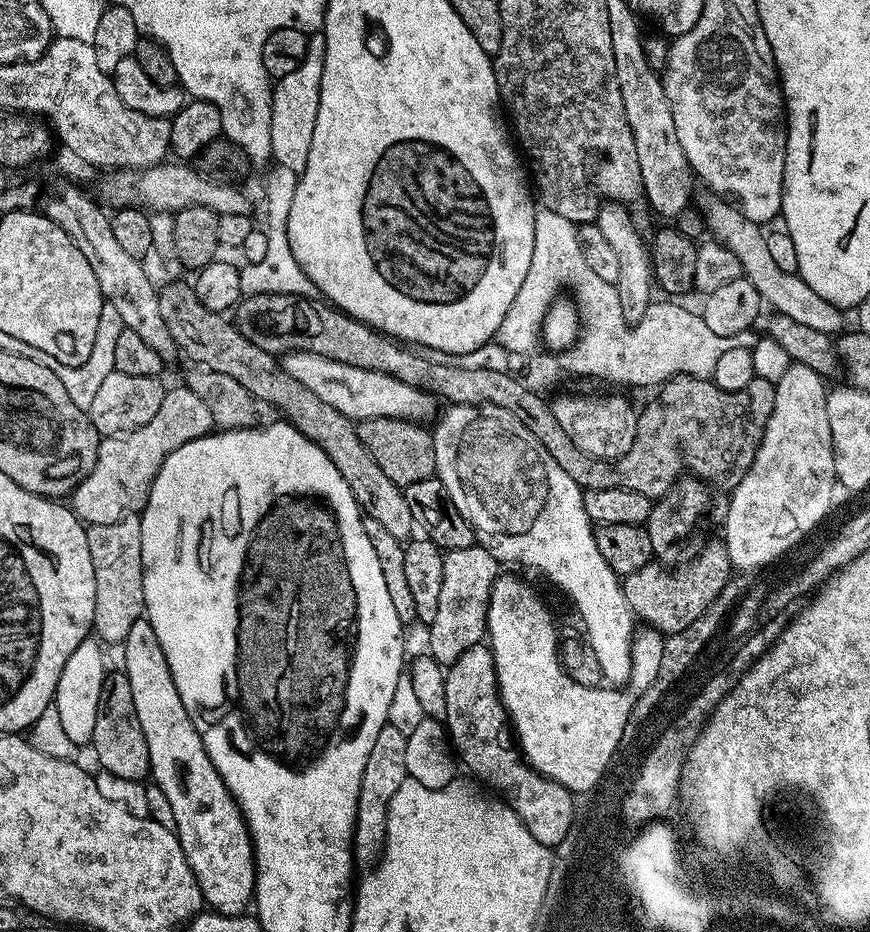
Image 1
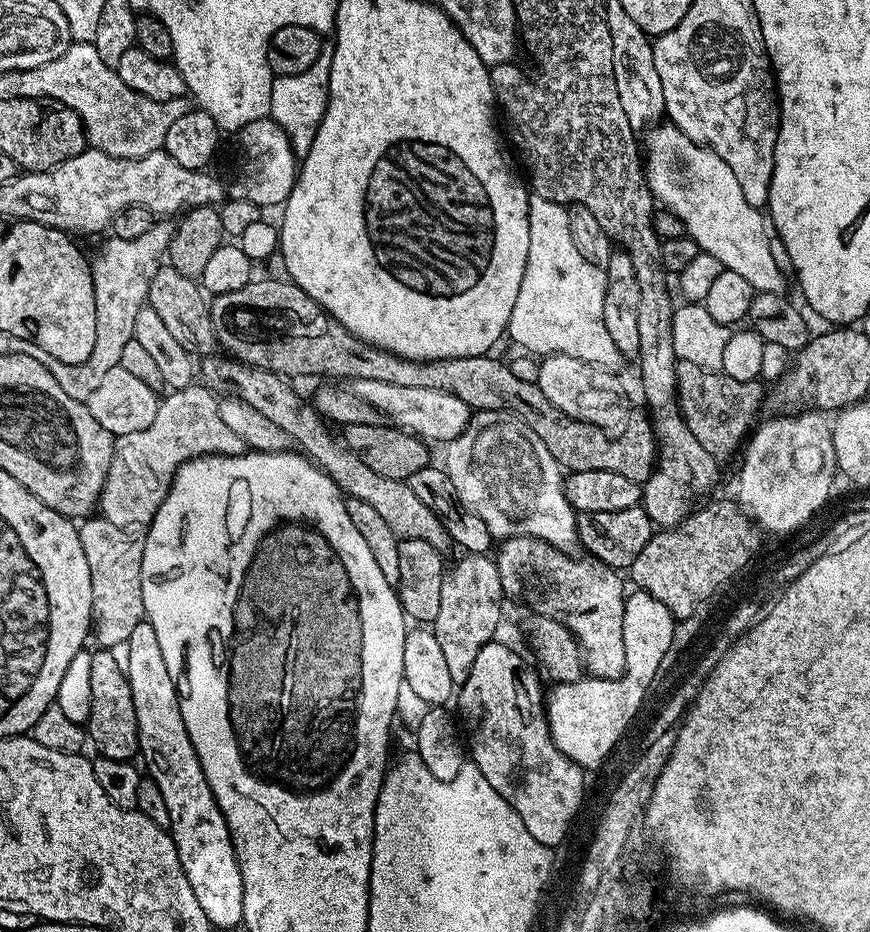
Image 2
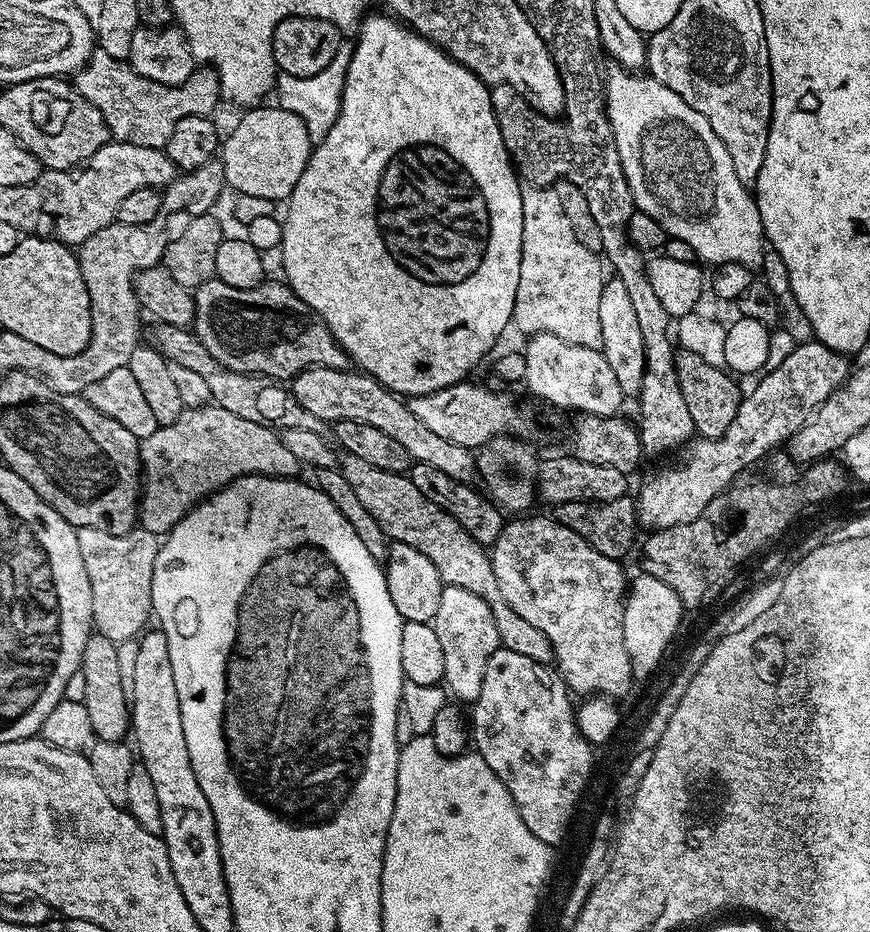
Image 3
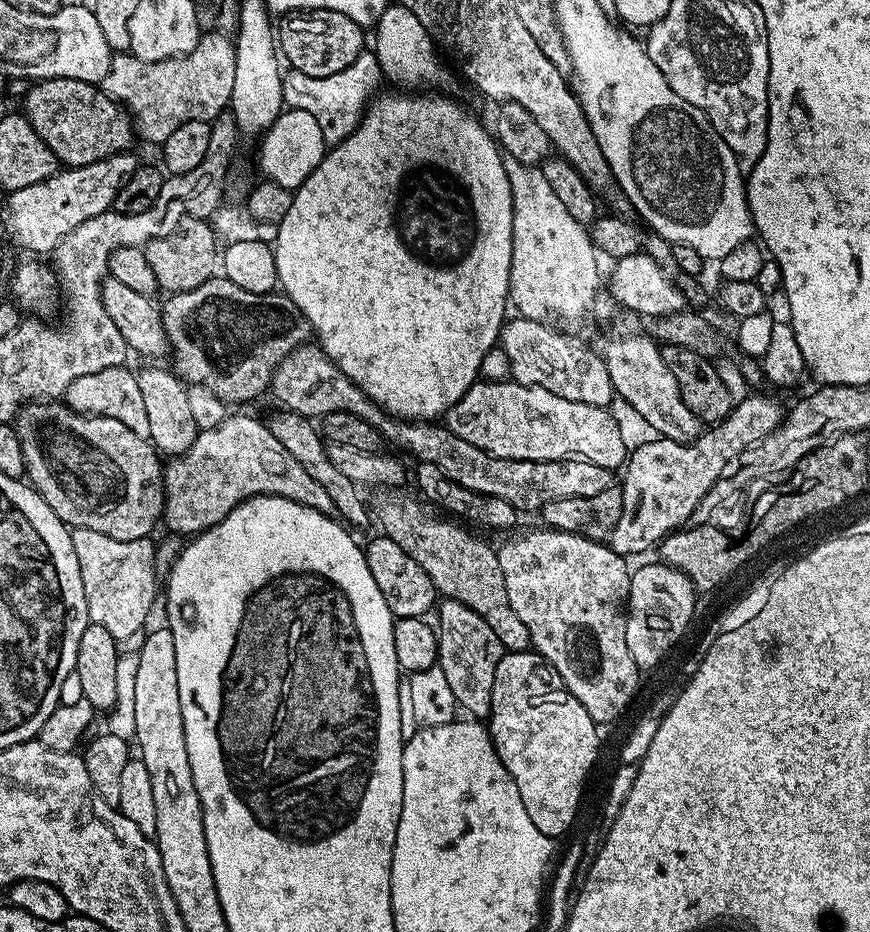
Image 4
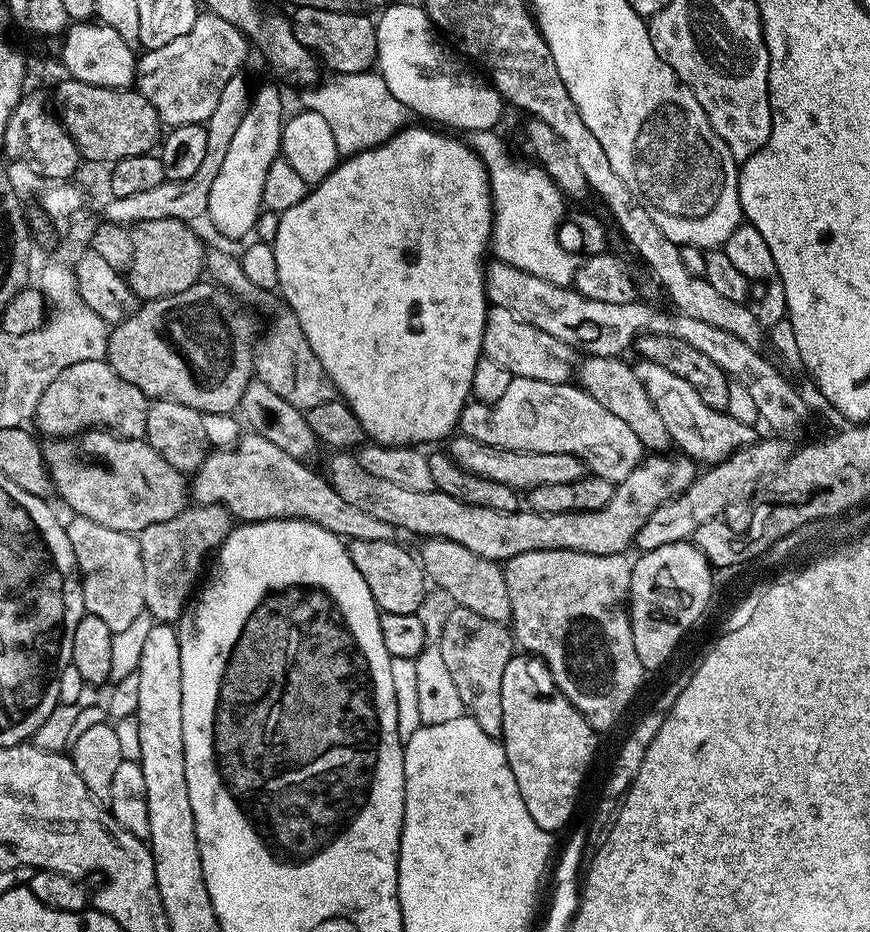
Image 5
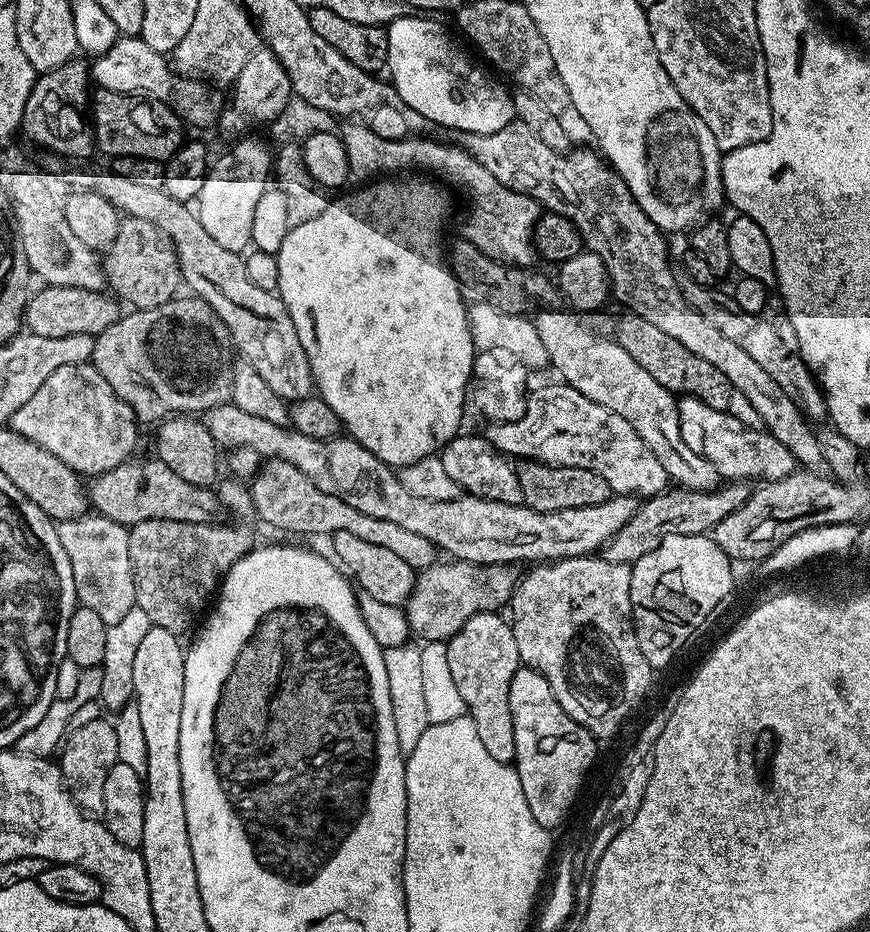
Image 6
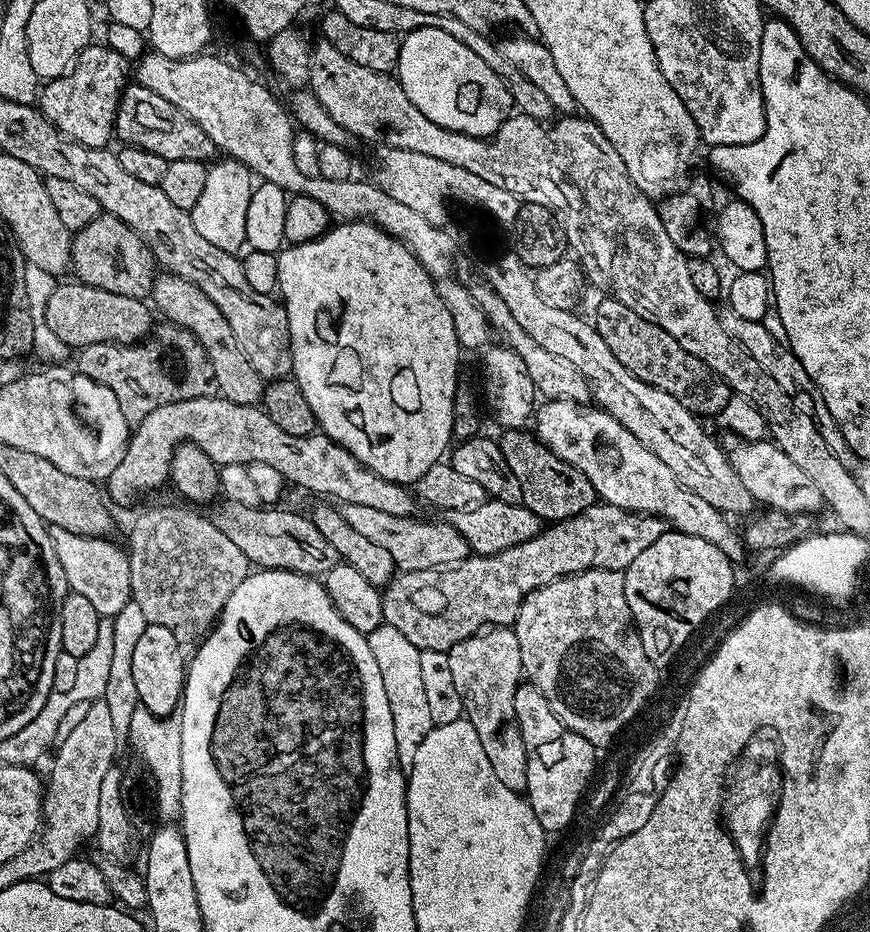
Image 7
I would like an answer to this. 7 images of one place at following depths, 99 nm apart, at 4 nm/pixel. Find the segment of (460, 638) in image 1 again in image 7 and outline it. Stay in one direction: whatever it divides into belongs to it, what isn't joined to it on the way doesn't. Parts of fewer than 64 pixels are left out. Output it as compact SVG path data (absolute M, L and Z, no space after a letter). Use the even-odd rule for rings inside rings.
M489 626L474 633L470 638L458 642L447 653L450 658L450 671L454 677L454 686L458 686L458 694L464 703L464 716L474 726L474 730L478 730L478 739L482 741L482 750L486 750L486 759L490 761L490 766L494 766L494 774L505 786L510 786L510 790L523 793L526 789L526 742L522 742L522 730L518 730L518 722L514 714L514 694L518 691L522 683L524 667L522 666L522 650L518 650L518 638L515 631L508 626Z

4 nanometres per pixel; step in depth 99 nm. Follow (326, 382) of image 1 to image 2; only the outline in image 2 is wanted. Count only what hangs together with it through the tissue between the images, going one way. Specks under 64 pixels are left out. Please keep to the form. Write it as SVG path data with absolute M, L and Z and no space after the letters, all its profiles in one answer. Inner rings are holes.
M354 380L351 381L350 391L353 396L376 409L381 417L387 418L395 427L412 432L425 442L447 442L458 438L458 434L466 430L468 421L474 415L473 409L462 402L462 398L454 398L454 394L446 394L446 390L422 390L422 386L394 386L391 382Z

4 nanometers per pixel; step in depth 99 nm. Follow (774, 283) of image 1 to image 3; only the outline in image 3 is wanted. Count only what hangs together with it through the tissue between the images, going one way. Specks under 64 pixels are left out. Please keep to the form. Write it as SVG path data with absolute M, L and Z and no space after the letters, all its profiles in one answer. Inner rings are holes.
M612 66L612 69L609 72L607 69L606 72L604 94L608 106L608 121L612 127L614 142L618 146L618 158L622 162L626 182L630 186L633 205L639 211L650 214L650 218L654 218L654 222L660 223L662 230L666 230L671 239L681 240L689 246L694 246L696 255L701 261L709 260L709 265L715 266L737 260L738 263L746 265L747 268L759 269L766 251L766 241L756 198L738 178L738 174L734 170L734 158L730 158L730 150L726 150L722 138L718 138L718 134L714 134L714 126L710 126L710 122L706 122L706 118L702 118L702 114L698 114L698 110L694 110L694 106L686 106L686 102L682 102L682 98L678 98L678 94L674 94L674 90L670 90L670 86L662 86L662 82L658 82L650 74L633 74L623 67Z

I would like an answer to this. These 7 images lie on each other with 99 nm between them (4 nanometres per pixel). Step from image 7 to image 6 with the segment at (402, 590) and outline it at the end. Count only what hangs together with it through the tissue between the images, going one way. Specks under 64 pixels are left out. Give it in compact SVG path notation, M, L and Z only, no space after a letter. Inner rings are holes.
M728 482L715 490L694 492L690 488L679 486L669 487L657 496L649 496L637 507L634 515L626 521L602 549L604 559L619 564L634 565L638 558L650 554L662 542L662 538L674 534L687 536L702 536L715 529L726 514L736 512L744 507L744 501L749 496L749 489L740 482ZM452 560L443 564L437 562L430 567L423 569L417 575L416 585L412 588L412 593L406 605L406 615L408 618L408 631L413 637L421 636L421 641L442 640L447 642L451 636L458 634L470 618L479 612L494 612L504 607L511 601L512 592L516 588L518 572L510 564L471 564L465 560Z

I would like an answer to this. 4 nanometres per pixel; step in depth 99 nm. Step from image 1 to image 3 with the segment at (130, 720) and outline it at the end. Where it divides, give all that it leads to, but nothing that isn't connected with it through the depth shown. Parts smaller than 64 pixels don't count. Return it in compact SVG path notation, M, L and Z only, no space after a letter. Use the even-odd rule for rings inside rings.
M93 631L86 638L86 650L82 650L79 672L86 678L84 705L90 714L90 726L96 740L123 741L130 732L130 692L126 687L126 664L120 661L121 645Z

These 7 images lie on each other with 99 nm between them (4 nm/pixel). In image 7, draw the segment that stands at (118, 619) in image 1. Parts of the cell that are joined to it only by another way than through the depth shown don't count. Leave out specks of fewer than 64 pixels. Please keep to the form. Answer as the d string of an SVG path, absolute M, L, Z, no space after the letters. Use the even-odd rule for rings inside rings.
M48 525L50 542L54 542L54 554L62 562L62 574L66 574L69 589L83 594L98 610L101 618L111 618L122 610L132 599L130 562L128 553L123 547L115 544L115 539L103 536L79 536L62 530L62 526Z

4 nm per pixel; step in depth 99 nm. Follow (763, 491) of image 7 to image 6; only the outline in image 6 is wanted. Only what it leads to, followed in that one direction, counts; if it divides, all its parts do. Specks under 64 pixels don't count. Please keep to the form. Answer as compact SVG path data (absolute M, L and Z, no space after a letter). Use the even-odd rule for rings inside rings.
M680 396L676 401L676 409L678 410L678 426L682 430L682 438L686 446L690 446L694 454L706 458L714 466L721 479L742 482L747 480L746 478L760 476L759 479L770 481L786 477L796 470L797 462L790 454L789 448L782 445L782 442L767 432L767 429L746 428L740 419L734 418L727 411L714 410L714 406L706 406L706 402L693 396Z

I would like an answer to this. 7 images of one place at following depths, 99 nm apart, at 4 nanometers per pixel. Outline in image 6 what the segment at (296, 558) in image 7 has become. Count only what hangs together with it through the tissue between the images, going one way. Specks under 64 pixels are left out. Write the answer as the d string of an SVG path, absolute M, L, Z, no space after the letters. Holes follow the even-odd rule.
M129 458L91 481L90 504L99 515L125 526L151 519L215 525L221 523L223 516L220 515L225 515L226 509L211 487L186 482L160 459L136 459Z

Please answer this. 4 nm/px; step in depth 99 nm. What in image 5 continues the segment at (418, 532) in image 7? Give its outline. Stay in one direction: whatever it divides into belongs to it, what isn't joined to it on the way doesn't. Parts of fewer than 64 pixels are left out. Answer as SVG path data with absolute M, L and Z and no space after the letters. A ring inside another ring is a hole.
M247 435L227 448L209 451L190 480L190 496L197 505L220 504L240 522L309 520L348 542L397 539L398 529L366 514L366 510L358 510L358 506L350 506L321 473L311 472L303 459L286 454L266 438Z

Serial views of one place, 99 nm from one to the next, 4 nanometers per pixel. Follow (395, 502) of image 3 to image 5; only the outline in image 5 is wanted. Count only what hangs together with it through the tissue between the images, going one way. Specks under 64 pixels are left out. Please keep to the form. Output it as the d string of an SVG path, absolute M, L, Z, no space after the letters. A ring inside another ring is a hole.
M428 538L418 551L420 567L425 577L432 580L449 596L457 608L474 610L474 614L482 614L482 618L490 618L490 622L507 625L512 619L510 610L510 594L506 591L504 569L495 560L487 560L474 550L466 550L458 542L450 542L446 538Z

